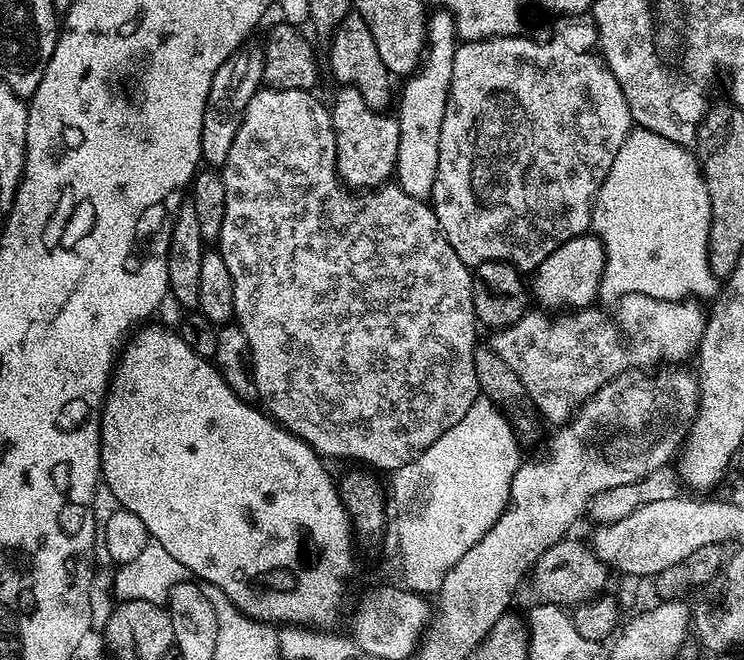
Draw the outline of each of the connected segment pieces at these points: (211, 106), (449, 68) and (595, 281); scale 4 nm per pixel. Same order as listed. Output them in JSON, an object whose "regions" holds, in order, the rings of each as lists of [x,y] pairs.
{"regions":[[[[245,43],[236,48],[212,75],[208,98],[203,113],[202,151],[203,163],[208,166],[223,166],[228,161],[230,146],[244,120],[244,111],[250,98],[258,91],[264,74],[264,49],[259,43]]],[[[443,10],[437,13],[426,24],[426,49],[418,69],[405,79],[405,86],[400,98],[400,108],[396,110],[399,122],[400,142],[395,165],[396,182],[404,193],[419,200],[427,199],[436,181],[437,164],[440,161],[439,144],[441,143],[441,126],[444,121],[446,101],[440,100],[440,106],[432,96],[444,96],[449,92],[448,83],[453,76],[453,56],[458,47],[456,26],[452,16]]],[[[595,234],[571,236],[558,250],[554,250],[531,273],[530,292],[540,304],[568,304],[564,306],[588,306],[600,292],[600,282],[604,279],[604,244]]]]}

